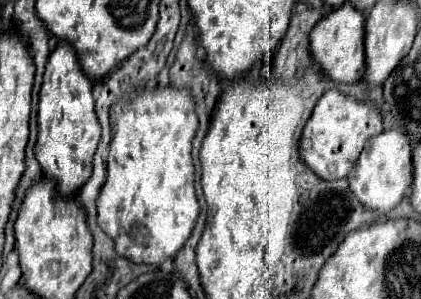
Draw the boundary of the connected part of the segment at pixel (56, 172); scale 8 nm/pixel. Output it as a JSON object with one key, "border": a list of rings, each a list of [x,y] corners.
{"border":[[[60,41],[52,51],[38,103],[38,141],[36,159],[48,179],[56,179],[62,195],[76,195],[90,177],[92,157],[100,141],[100,127],[94,115],[92,79],[82,71],[68,41]]]}

